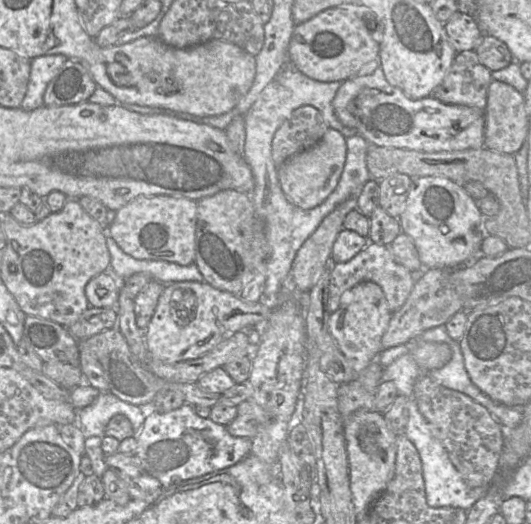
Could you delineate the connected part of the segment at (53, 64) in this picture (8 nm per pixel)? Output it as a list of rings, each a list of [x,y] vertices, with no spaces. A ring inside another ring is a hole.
[[[45,55],[31,60],[30,78],[21,108],[34,110],[44,105],[44,93],[50,81],[68,60],[64,55]]]

